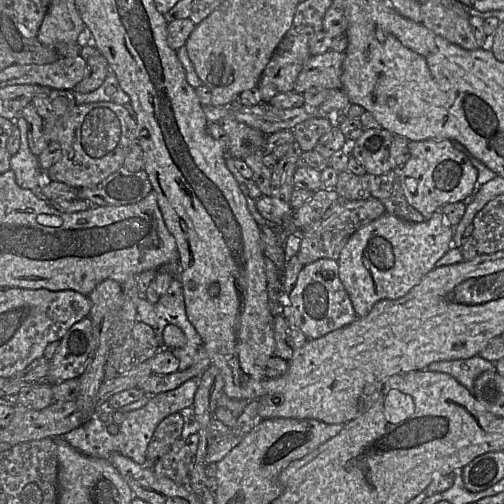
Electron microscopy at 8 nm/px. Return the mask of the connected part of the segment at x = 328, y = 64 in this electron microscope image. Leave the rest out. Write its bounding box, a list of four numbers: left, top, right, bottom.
[293,50,345,94]

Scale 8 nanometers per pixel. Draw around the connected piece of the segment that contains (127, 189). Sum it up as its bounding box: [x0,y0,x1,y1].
[78,166,152,207]

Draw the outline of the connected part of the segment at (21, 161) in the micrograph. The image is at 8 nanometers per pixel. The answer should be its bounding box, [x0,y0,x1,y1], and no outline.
[10,116,45,193]

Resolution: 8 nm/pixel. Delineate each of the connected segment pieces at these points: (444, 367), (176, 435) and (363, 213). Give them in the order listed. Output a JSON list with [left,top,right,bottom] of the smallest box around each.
[[425,355,496,393],[146,412,184,467],[297,198,386,266]]

